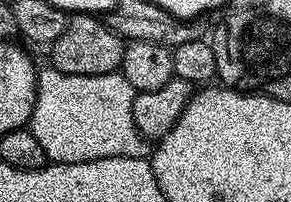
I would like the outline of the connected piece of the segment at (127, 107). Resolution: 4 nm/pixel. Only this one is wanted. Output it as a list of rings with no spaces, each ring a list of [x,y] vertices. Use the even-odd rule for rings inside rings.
[[[54,69],[40,70],[29,129],[51,163],[84,163],[109,157],[147,159],[148,140],[133,121],[136,92],[121,73],[81,77]]]

